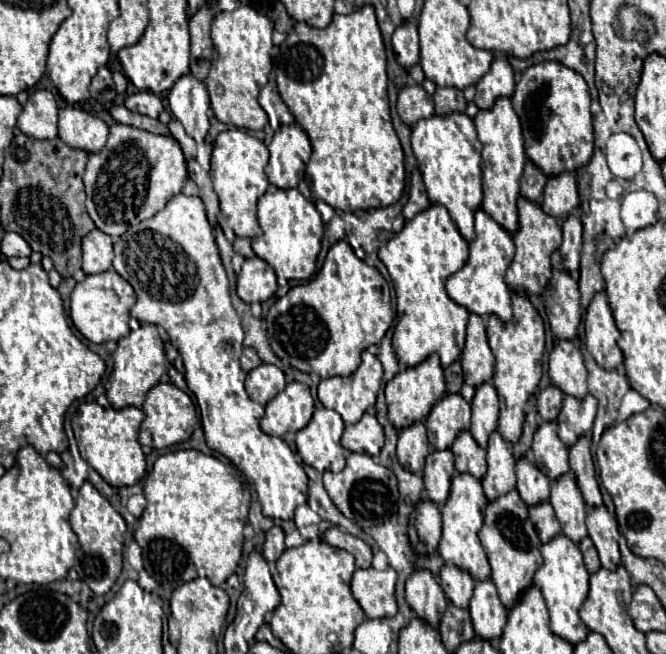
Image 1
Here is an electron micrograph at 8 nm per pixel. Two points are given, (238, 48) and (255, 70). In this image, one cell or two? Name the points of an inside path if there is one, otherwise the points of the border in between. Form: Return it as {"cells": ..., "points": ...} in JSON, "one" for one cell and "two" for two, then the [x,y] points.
{"cells":"one","points":[[256,66]]}

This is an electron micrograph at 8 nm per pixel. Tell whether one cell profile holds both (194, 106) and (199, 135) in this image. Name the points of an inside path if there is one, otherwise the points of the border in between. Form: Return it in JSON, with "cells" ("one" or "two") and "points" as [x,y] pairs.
{"cells":"one","points":[[201,120]]}

